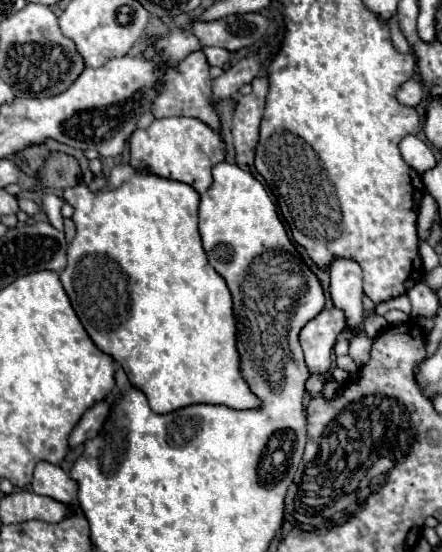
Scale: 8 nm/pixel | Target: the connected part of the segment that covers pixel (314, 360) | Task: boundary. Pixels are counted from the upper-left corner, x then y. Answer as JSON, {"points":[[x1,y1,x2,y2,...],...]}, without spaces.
{"points":[[323,309,315,319,311,319,301,331,301,347,305,351,305,361,311,373,323,373,327,379,331,365,331,351,337,335,347,327,347,319,341,309]]}

